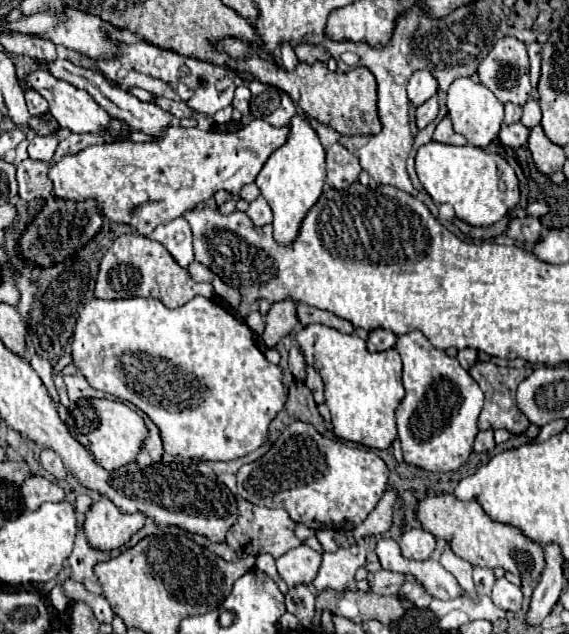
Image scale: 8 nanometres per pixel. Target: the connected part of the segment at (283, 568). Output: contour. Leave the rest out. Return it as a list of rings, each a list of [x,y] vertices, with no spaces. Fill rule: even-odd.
[[[301,544],[285,552],[281,558],[277,558],[279,578],[289,588],[299,584],[311,584],[317,576],[319,566],[321,566],[321,554],[311,550],[307,544]]]

